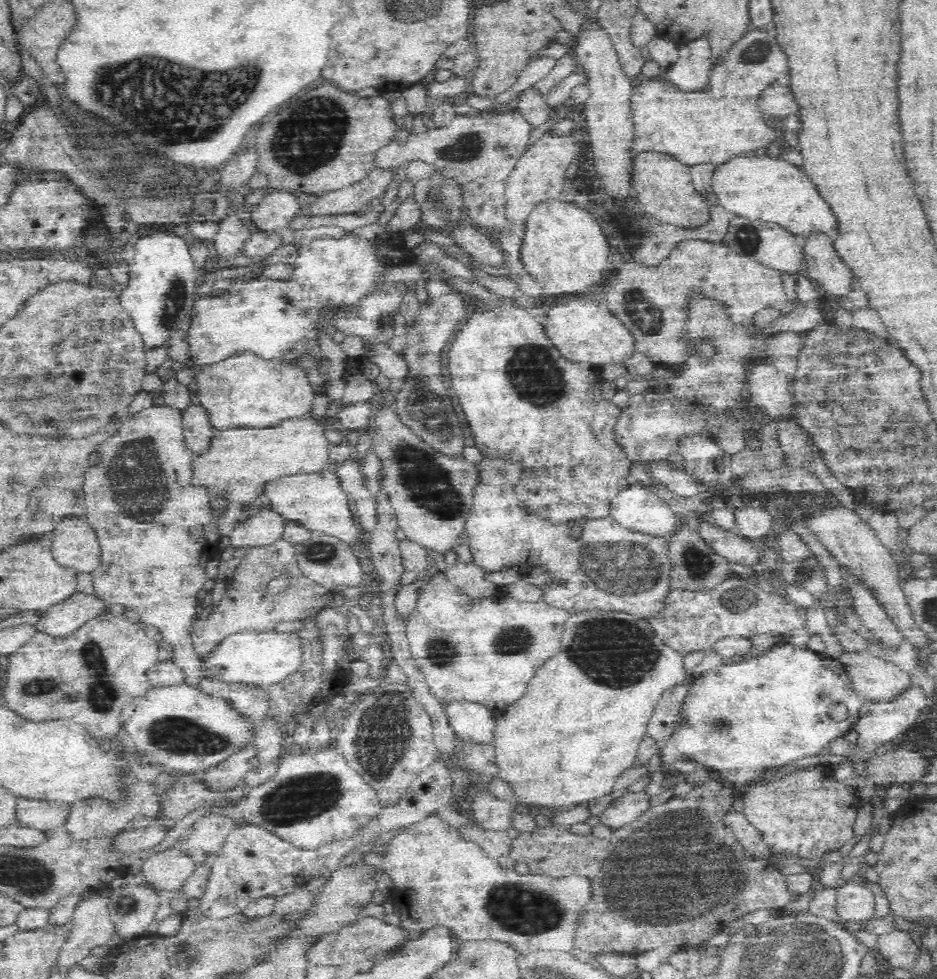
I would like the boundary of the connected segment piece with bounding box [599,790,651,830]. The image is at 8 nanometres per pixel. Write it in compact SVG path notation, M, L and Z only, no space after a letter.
M646 791L638 793L626 792L620 798L613 801L599 817L601 824L610 828L618 829L633 821L651 807L651 797Z

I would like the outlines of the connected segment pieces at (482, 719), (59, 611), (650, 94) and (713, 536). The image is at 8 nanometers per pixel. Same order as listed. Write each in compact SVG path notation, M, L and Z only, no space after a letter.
M468 700L444 703L446 715L454 732L462 740L492 744L495 713Z
M76 591L66 600L44 610L44 616L39 618L35 627L44 634L64 638L82 628L88 620L102 614L105 609L105 602L96 595Z
M752 28L744 35L726 58L711 68L710 92L680 92L675 86L657 79L640 82L633 88L631 117L633 122L633 146L636 152L654 151L666 153L689 167L695 164L724 164L732 158L753 154L759 148L767 148L776 142L774 125L767 124L766 116L758 106L760 93L779 77L789 72L788 56L780 48L771 28Z
M699 522L697 533L708 543L710 548L730 563L740 563L749 566L758 562L761 552L749 539L737 532L720 528L710 522Z

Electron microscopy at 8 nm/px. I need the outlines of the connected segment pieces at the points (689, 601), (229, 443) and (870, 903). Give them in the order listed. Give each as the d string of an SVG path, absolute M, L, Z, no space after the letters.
M730 577L703 591L670 587L661 609L653 615L646 615L644 619L666 646L670 646L682 656L696 650L706 652L712 643L730 636L749 639L757 634L784 635L794 628L802 628L805 624L802 610L789 602L784 593L774 596L748 580Z
M313 415L302 418L286 420L284 424L272 428L229 428L216 431L209 447L193 458L192 486L202 486L210 499L221 498L224 502L241 502L249 506L265 494L268 483L282 475L293 475L300 471L320 472L327 468L330 444L324 436L323 421Z
M848 881L837 886L836 914L841 922L853 929L856 922L865 922L874 916L875 900L864 884Z

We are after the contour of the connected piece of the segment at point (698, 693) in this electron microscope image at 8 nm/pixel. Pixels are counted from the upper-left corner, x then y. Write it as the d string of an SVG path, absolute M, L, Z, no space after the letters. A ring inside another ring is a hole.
M782 636L781 641L776 641L760 656L727 661L702 674L702 678L696 678L682 704L672 736L660 747L660 755L664 756L664 762L682 758L700 762L708 770L721 774L726 783L743 789L766 780L773 769L795 765L800 758L823 752L830 742L850 732L867 704L854 692L851 679L838 659L808 648L797 648ZM835 704L843 704L848 709L845 720L836 721L828 713Z

